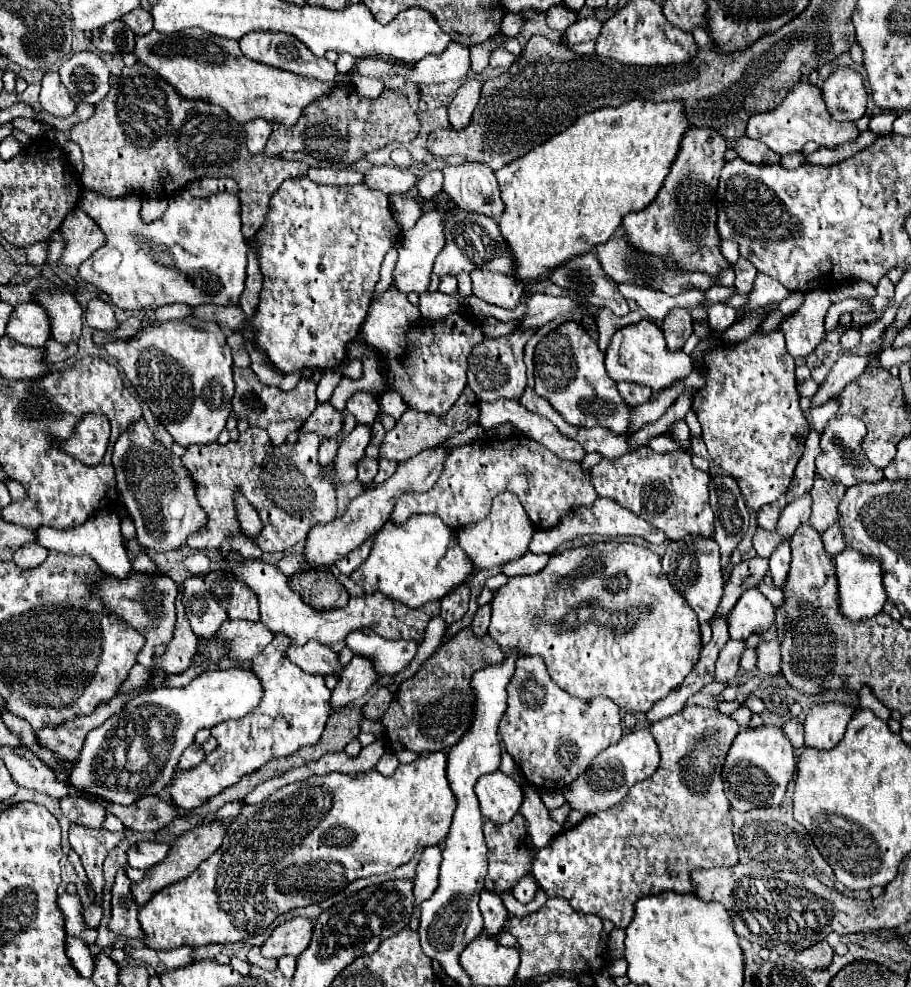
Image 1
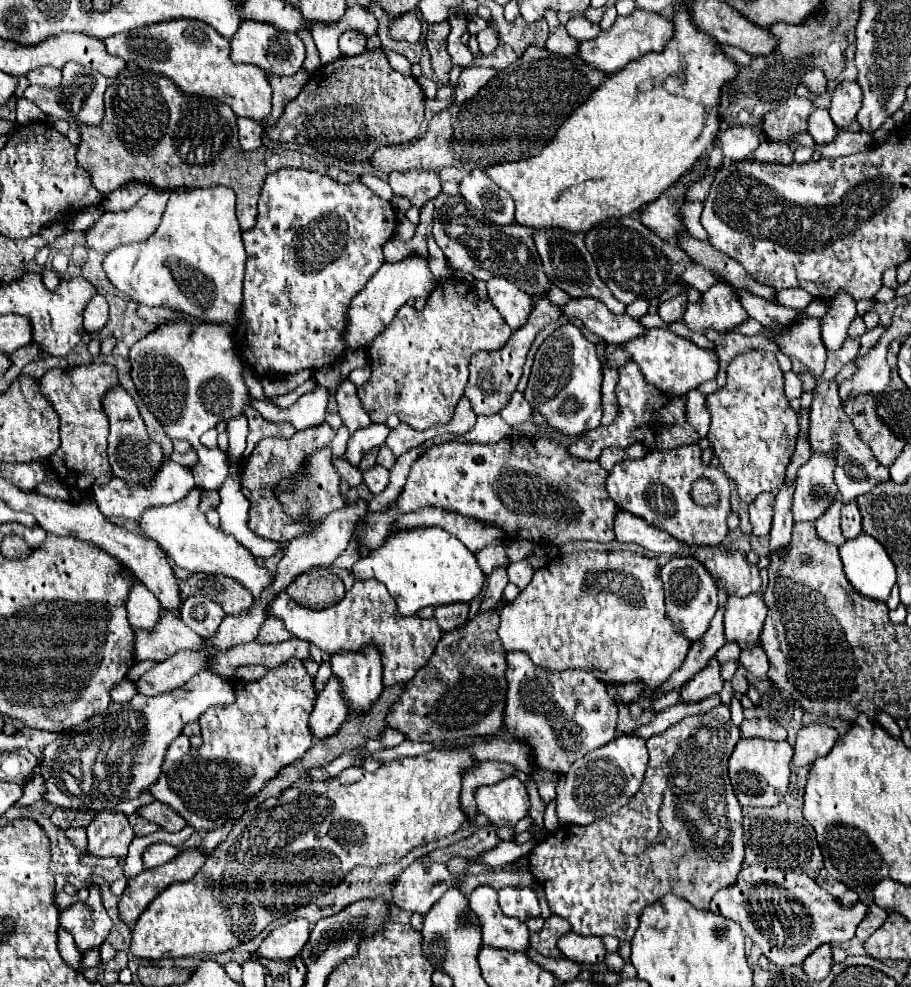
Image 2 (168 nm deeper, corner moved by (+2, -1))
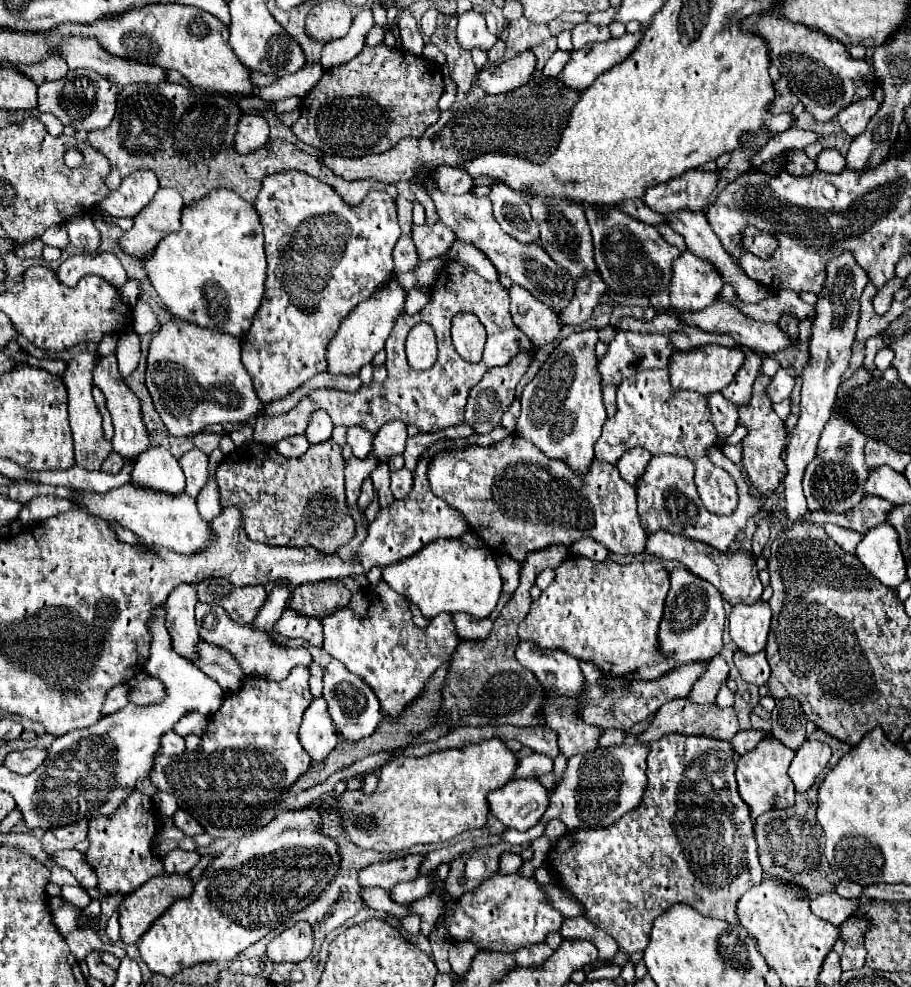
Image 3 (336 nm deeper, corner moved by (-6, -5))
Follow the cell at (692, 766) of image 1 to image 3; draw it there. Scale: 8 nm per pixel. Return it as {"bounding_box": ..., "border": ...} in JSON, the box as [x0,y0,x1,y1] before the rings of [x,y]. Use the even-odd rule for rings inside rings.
{"bounding_box":[548,735,764,955],"border":[[[666,735],[658,741],[650,743],[650,753],[648,753],[648,787],[646,787],[646,795],[642,799],[642,803],[632,809],[630,813],[626,813],[622,819],[618,819],[616,825],[604,827],[604,829],[590,829],[590,831],[568,831],[564,837],[560,837],[552,849],[548,851],[548,869],[554,871],[554,879],[558,887],[564,887],[582,907],[584,907],[584,917],[598,929],[606,931],[610,937],[616,939],[618,947],[632,955],[636,951],[644,951],[644,947],[648,945],[648,935],[652,929],[652,923],[658,915],[662,915],[670,905],[674,903],[688,903],[690,907],[694,907],[696,911],[700,911],[706,917],[716,917],[716,919],[724,919],[728,923],[736,923],[736,903],[738,899],[752,887],[758,885],[764,879],[764,871],[758,863],[758,853],[756,853],[756,837],[754,837],[754,829],[752,829],[752,817],[750,817],[750,809],[744,803],[744,799],[738,793],[738,785],[736,785],[736,753],[732,749],[730,741],[722,741],[722,739],[710,739],[706,735]]]}

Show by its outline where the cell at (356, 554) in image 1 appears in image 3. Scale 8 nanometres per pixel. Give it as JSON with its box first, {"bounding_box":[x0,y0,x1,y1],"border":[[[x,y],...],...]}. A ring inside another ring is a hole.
{"bounding_box":[426,435,646,561],"border":[[[510,435],[508,439],[492,445],[470,445],[458,451],[444,451],[430,459],[426,477],[434,495],[444,499],[450,507],[458,509],[470,523],[470,529],[500,555],[510,555],[516,561],[524,561],[526,553],[538,551],[550,545],[574,545],[582,537],[590,537],[602,543],[608,551],[618,555],[638,555],[644,551],[646,533],[640,527],[636,515],[636,487],[624,483],[616,467],[610,463],[592,461],[588,473],[572,471],[562,459],[548,459],[538,447],[532,447],[526,439]]]}

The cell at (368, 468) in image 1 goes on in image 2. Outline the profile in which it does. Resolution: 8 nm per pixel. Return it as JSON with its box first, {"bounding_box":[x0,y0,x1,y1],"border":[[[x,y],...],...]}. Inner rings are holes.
{"bounding_box":[364,465,390,495],"border":[[[376,465],[376,467],[372,467],[372,469],[368,469],[364,473],[364,483],[366,483],[366,487],[374,495],[376,493],[382,493],[386,489],[386,485],[390,483],[390,471],[384,469],[384,467],[380,467],[380,465]]]}

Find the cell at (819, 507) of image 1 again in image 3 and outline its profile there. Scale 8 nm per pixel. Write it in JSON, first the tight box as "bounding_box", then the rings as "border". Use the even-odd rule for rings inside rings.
{"bounding_box":[824,523,862,553],"border":[[[826,523],[824,525],[824,529],[826,529],[826,533],[846,551],[846,553],[854,553],[854,549],[856,549],[856,545],[860,543],[860,539],[862,539],[862,535],[860,533],[854,533],[854,531],[848,531],[848,529],[842,529],[842,527],[838,527],[838,525],[832,525],[832,523]]]}

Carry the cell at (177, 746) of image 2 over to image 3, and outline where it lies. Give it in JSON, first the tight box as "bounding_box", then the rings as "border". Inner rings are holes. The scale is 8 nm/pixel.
{"bounding_box":[160,731,186,757],"border":[[[168,731],[168,735],[164,735],[162,743],[160,743],[160,751],[168,757],[176,757],[180,753],[186,751],[186,745],[184,745],[184,737],[176,735],[174,731]]]}

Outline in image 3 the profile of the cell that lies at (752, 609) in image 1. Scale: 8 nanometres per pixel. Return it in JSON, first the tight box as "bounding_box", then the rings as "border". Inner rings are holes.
{"bounding_box":[728,601,770,653],"border":[[[756,601],[752,605],[738,603],[732,607],[728,617],[728,629],[732,641],[744,653],[758,653],[766,647],[766,637],[770,629],[770,605],[764,601]]]}

